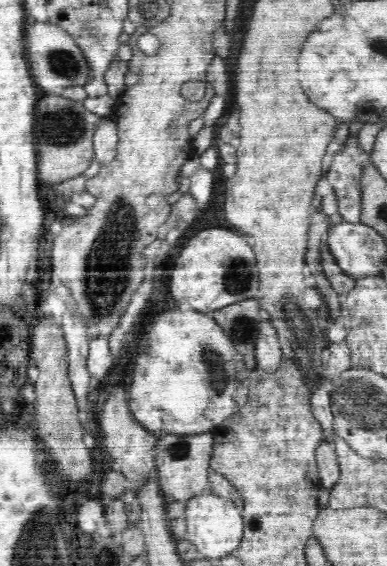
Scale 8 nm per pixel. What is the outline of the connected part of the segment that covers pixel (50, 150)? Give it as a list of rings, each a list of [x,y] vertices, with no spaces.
[[[55,93],[41,94],[36,103],[33,129],[39,179],[54,185],[83,174],[95,159],[93,135],[100,120],[101,116],[88,111],[82,101]]]

